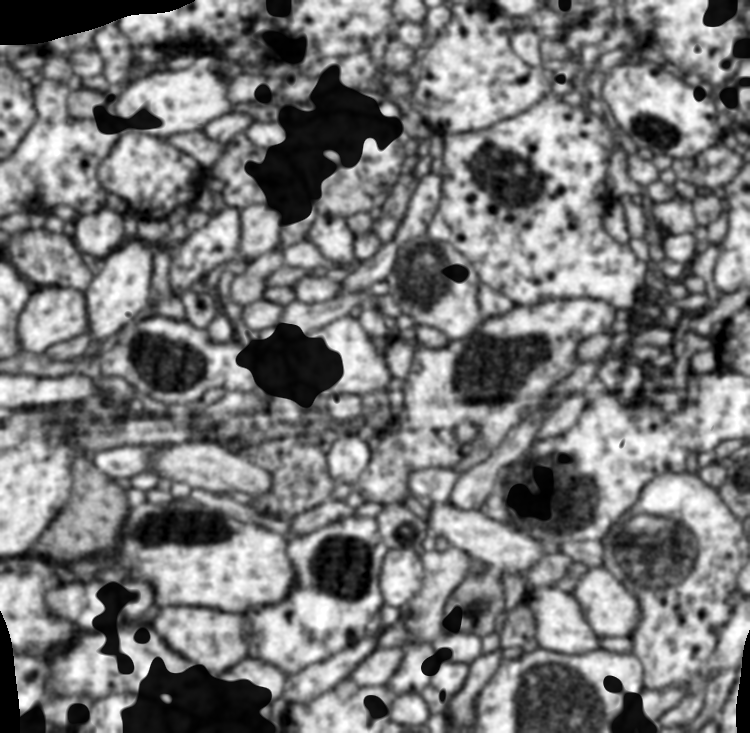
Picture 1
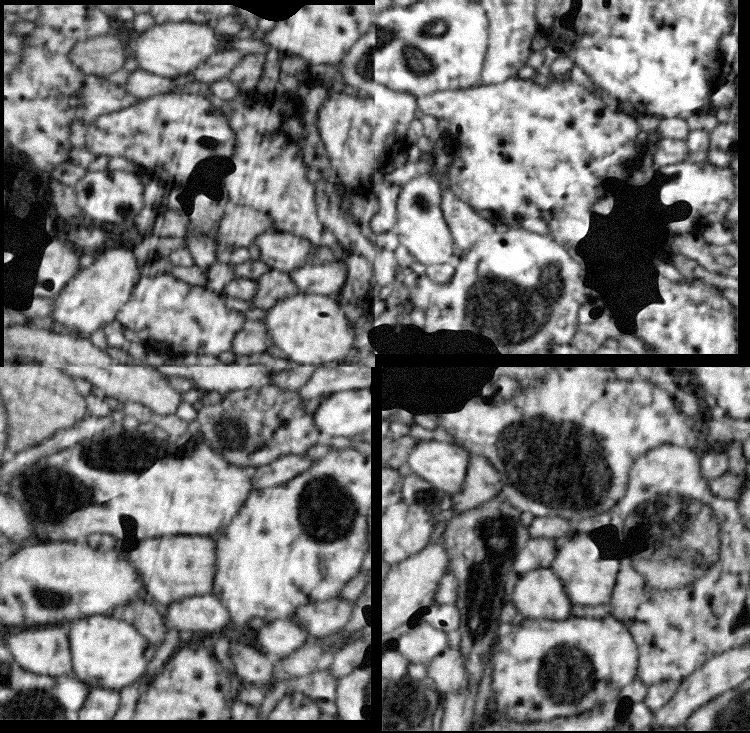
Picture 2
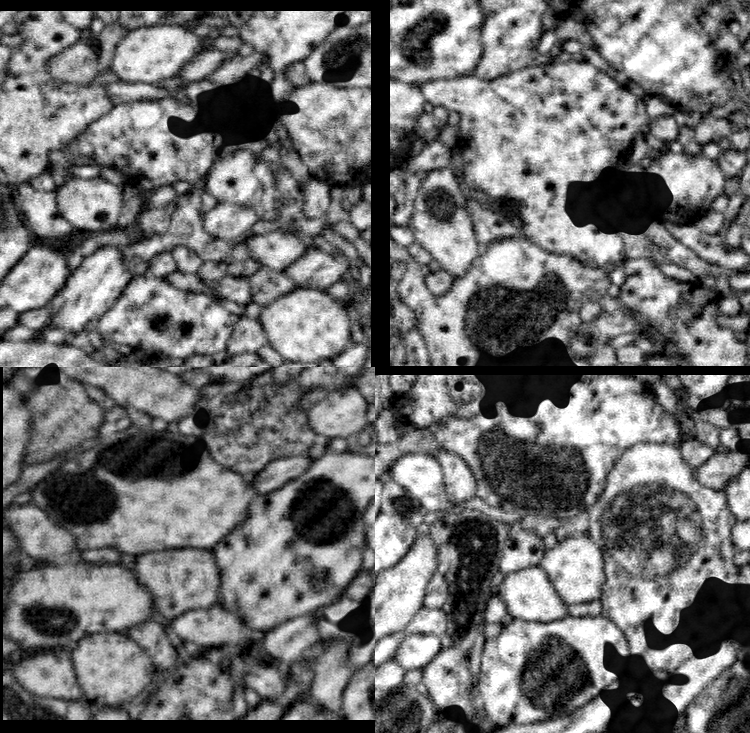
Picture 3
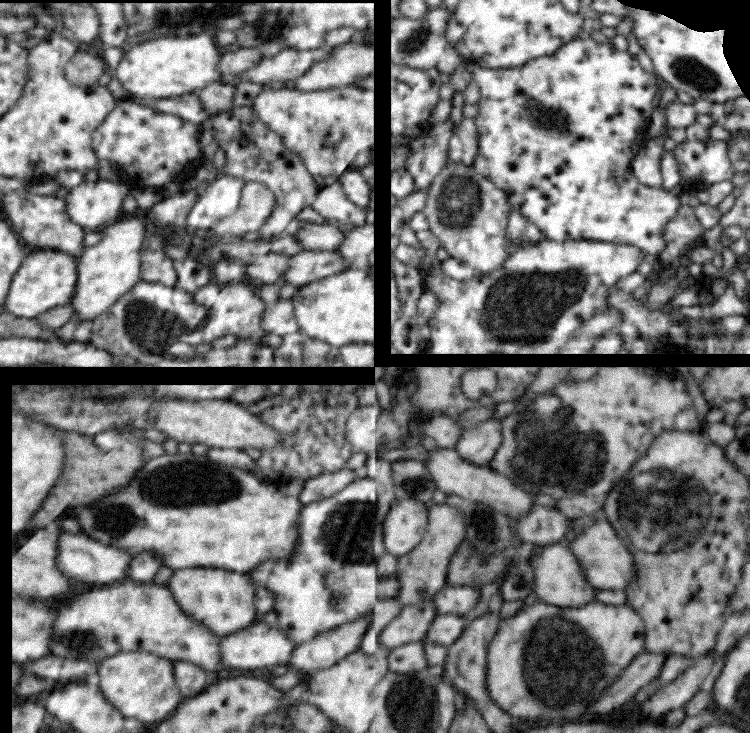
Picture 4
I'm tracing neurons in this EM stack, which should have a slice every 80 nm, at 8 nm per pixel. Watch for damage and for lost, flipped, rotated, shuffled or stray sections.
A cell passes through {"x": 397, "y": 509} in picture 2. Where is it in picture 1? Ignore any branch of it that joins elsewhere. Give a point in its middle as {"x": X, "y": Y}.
{"x": 402, "y": 578}

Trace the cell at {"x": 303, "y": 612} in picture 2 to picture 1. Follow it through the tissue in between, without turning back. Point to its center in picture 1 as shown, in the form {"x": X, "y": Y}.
{"x": 380, "y": 668}

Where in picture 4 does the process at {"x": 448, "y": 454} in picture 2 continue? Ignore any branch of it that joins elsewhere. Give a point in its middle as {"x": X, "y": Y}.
{"x": 452, "y": 474}

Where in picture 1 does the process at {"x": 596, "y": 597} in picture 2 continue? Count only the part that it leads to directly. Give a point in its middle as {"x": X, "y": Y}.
{"x": 611, "y": 610}

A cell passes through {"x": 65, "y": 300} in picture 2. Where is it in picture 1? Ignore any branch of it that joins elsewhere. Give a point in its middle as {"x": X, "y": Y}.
{"x": 115, "y": 298}

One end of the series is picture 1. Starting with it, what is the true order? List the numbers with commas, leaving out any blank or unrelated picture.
1, 4, 3, 2

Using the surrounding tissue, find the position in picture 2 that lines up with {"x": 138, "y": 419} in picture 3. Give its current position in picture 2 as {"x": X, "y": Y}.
{"x": 131, "y": 421}

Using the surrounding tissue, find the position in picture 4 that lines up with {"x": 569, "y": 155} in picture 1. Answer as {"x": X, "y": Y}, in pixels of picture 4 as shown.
{"x": 610, "y": 99}

